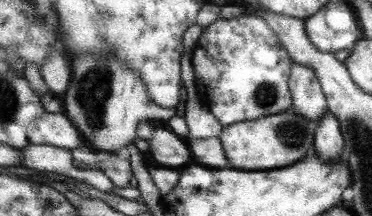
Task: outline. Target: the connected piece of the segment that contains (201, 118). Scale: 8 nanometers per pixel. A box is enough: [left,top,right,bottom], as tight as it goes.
[181,48,222,142]

